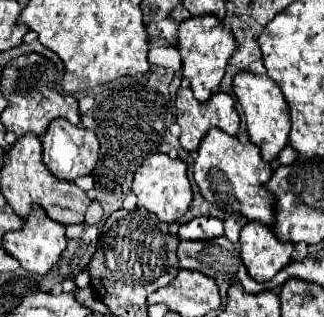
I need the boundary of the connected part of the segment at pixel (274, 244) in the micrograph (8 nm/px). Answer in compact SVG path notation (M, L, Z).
M247 223L241 229L241 259L249 275L263 283L271 281L289 261L295 245L277 241L275 233L263 223Z

